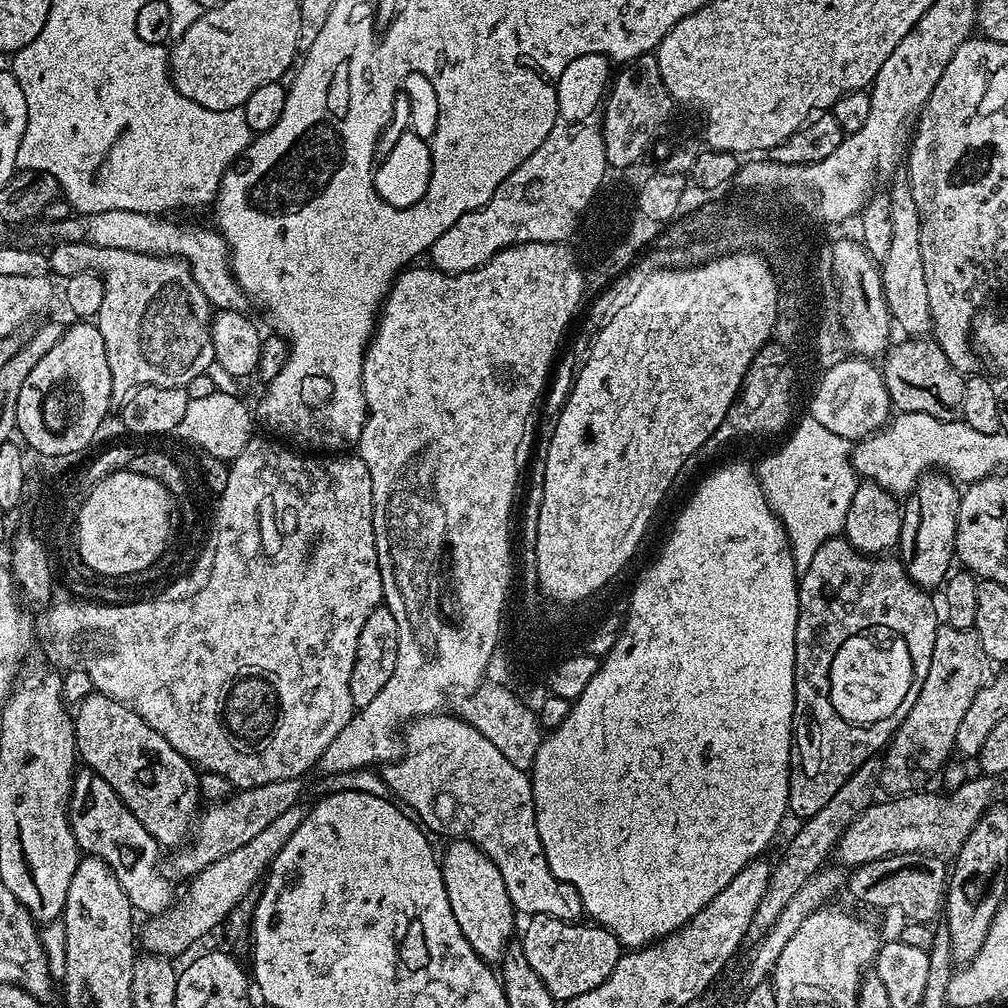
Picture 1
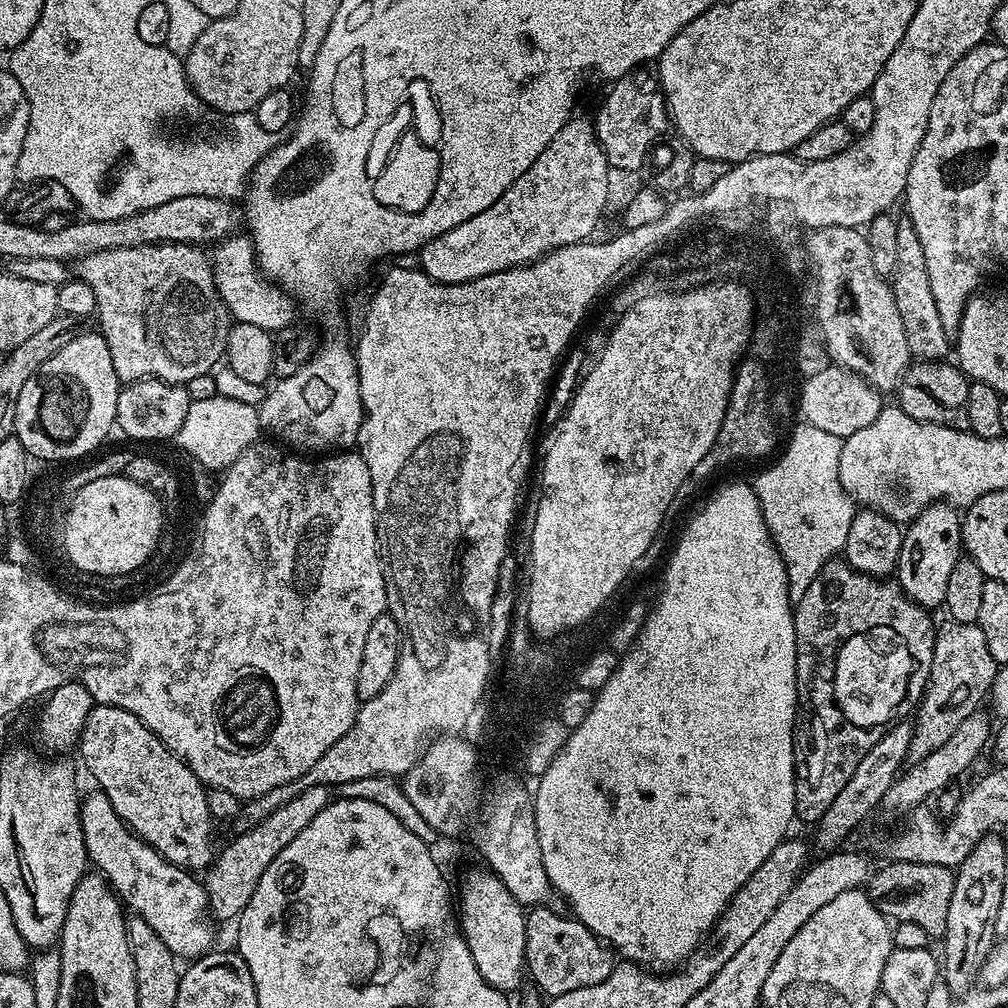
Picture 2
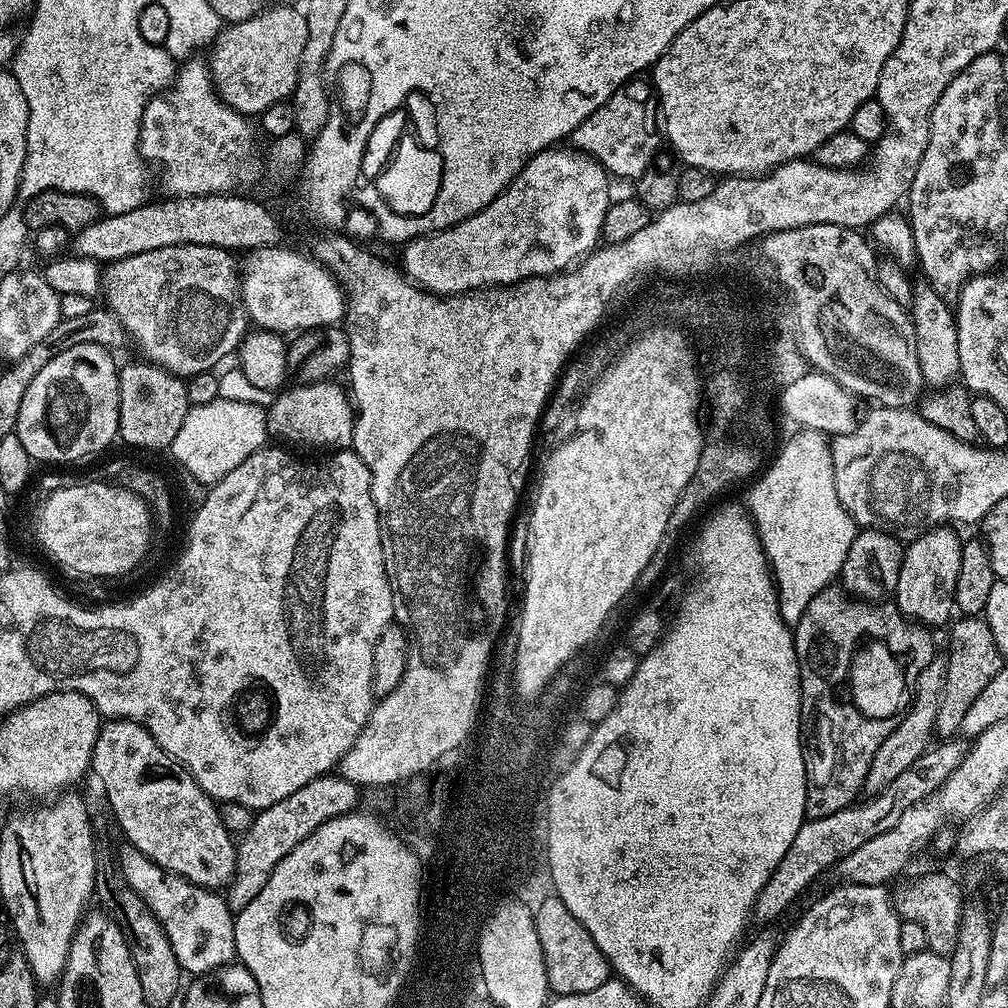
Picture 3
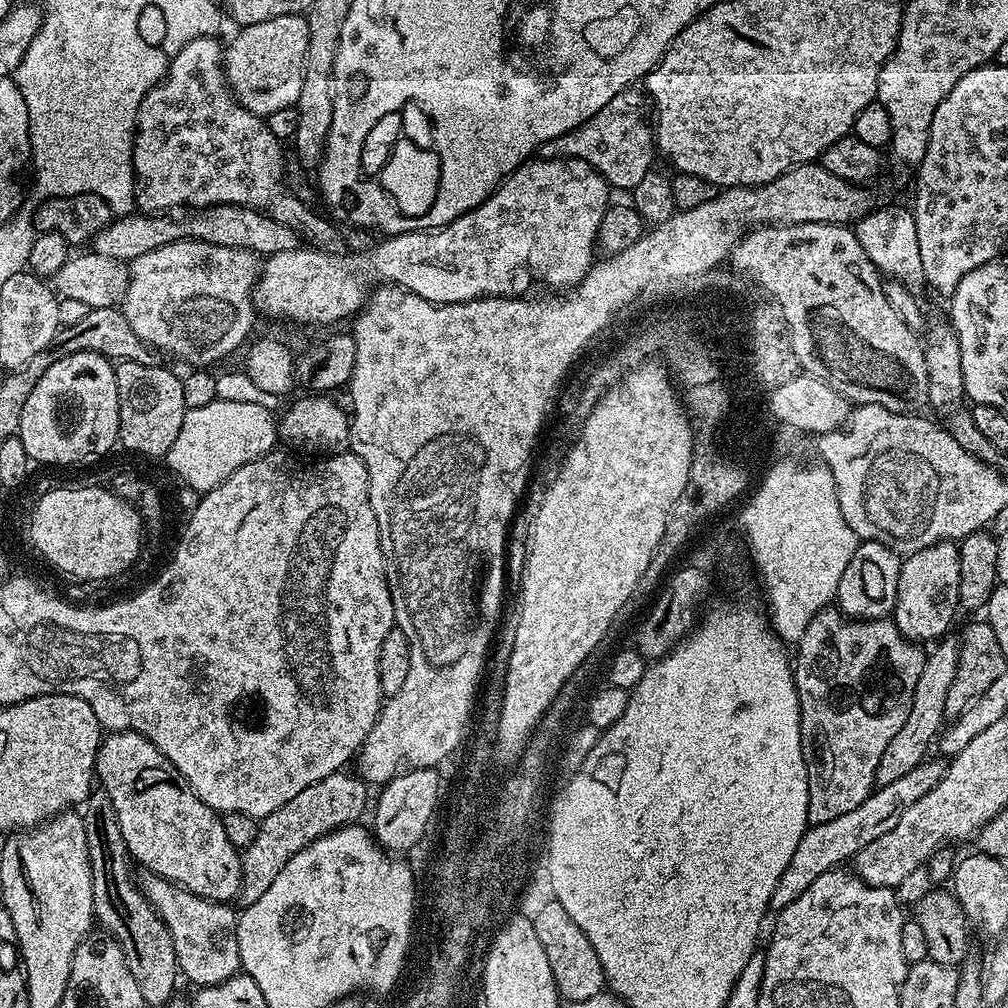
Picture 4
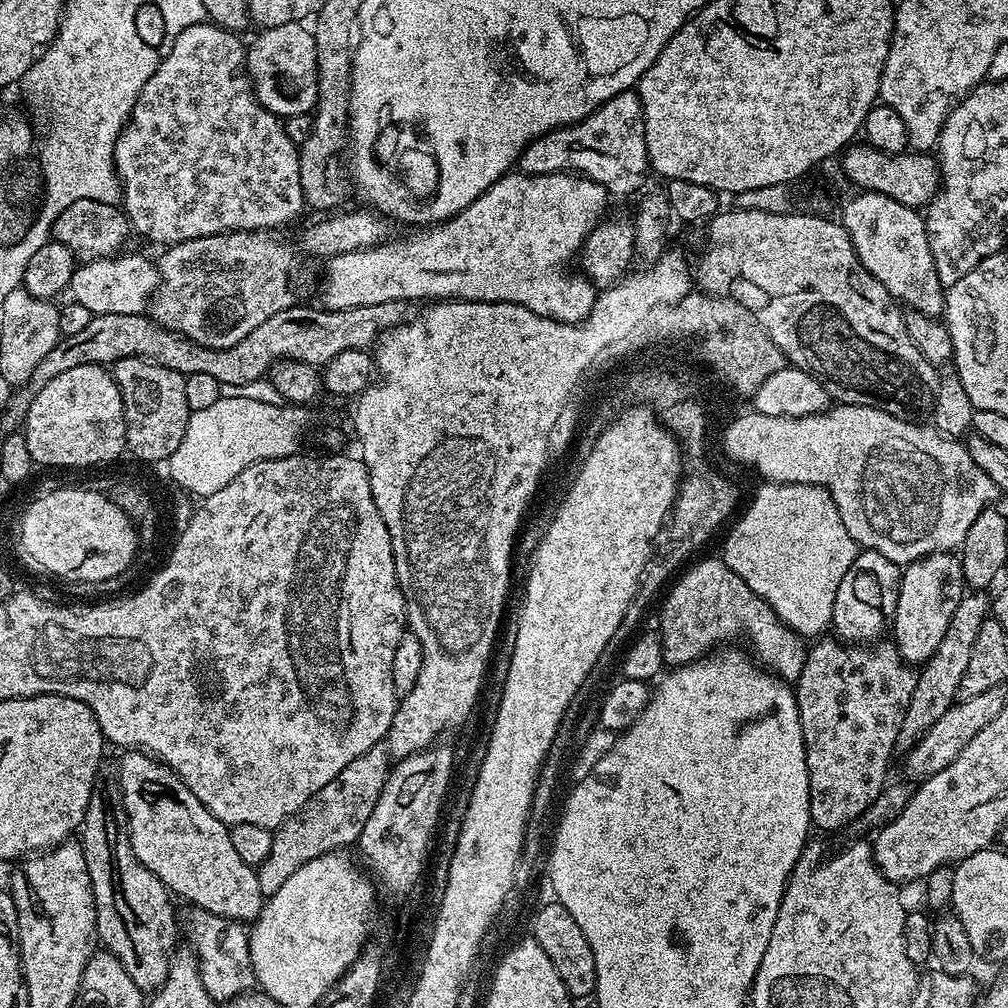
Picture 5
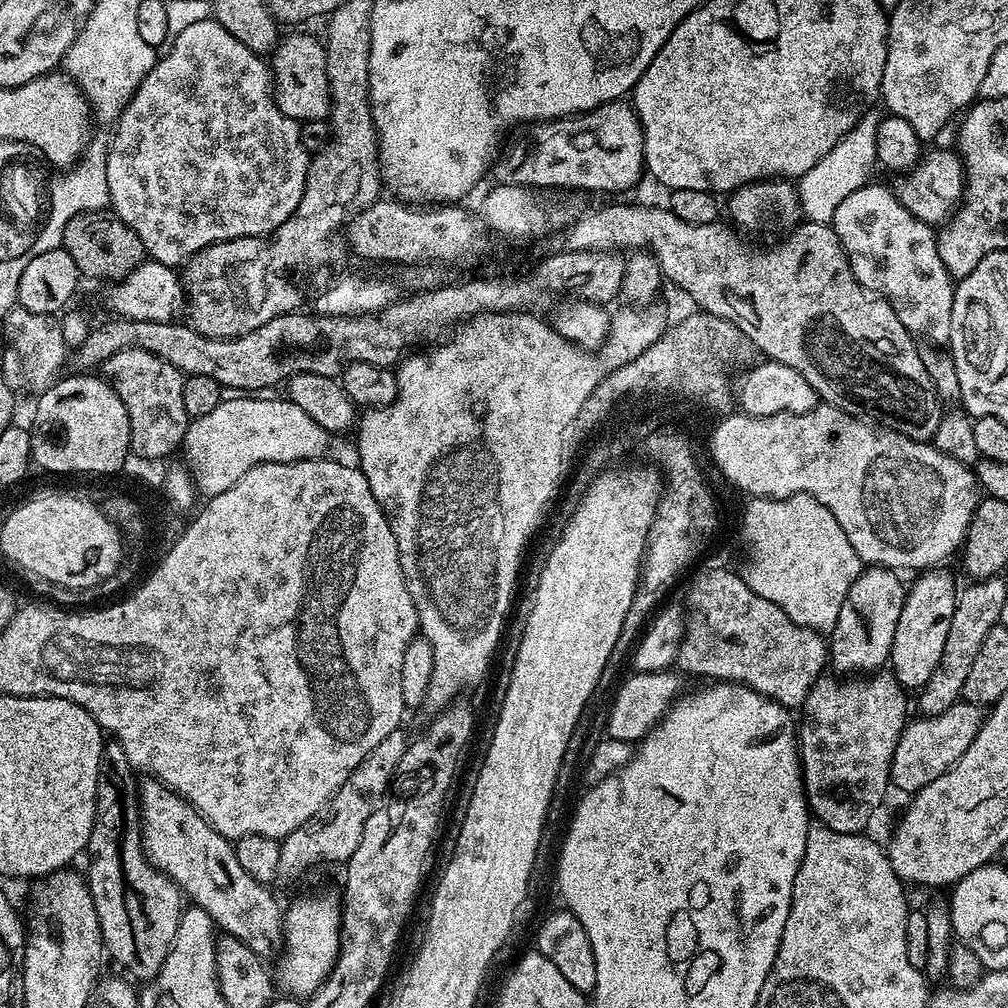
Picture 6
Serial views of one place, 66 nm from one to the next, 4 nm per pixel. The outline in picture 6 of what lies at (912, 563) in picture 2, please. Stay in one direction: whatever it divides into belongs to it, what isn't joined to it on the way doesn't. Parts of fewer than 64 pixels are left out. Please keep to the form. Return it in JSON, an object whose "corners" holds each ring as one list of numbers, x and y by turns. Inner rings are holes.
{"corners":[[940,566,924,570,907,589,902,614,898,614,898,630,894,630,894,642,890,653,890,671,900,687,918,690,934,674,946,646,946,634,950,630,950,618,954,618,954,606,958,584]]}

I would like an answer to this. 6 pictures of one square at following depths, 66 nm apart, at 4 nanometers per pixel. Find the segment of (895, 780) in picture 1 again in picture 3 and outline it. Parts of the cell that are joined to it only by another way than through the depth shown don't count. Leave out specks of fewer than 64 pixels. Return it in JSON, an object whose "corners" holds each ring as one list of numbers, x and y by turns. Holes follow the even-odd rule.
{"corners":[[966,616,957,619,951,628,952,641,948,644,948,660,946,659,944,664,944,688,941,690,935,729,944,738,955,737,961,731,962,718,966,718,966,710,970,710,970,706,974,706,974,698,978,698,978,694,982,694,982,690,986,690,986,682,990,682,990,678,994,678,994,674,1002,667,1000,651,998,646,994,646,994,634,990,634,990,626,983,618]]}

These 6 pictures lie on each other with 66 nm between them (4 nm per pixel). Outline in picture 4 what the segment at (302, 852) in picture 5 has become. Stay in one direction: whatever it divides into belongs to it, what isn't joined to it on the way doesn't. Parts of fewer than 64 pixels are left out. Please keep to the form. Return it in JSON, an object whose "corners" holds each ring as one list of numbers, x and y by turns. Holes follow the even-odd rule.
{"corners":[[341,770,322,778,322,782,314,782,314,786,306,786,306,790,286,802,286,806,259,821,257,836,242,852,239,903,247,906,258,902,258,898,266,894,270,882,278,878,282,868,310,842,328,832,355,825,364,807,367,804,369,807,368,791,369,785,359,775,351,776,348,770]]}

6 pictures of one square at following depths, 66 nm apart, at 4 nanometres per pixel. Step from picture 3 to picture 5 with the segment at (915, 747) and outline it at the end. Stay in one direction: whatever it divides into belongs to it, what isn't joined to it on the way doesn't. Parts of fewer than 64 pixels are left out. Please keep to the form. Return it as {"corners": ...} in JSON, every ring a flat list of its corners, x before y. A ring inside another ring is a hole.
{"corners":[[972,590,962,598,962,602,958,602,958,610,954,610,950,626,946,626,946,634,942,637,938,650,934,650,930,659,916,672,914,694,910,694,910,706,906,706,906,718,902,718,896,739,897,753,908,753,926,734,926,730,930,730,930,726,934,726,934,722,938,722,938,718,942,718,942,714,946,714,946,710,957,703,962,674,966,674,970,654,974,651,974,638,978,638,982,622,990,618,990,600,984,596,987,595,983,591]]}

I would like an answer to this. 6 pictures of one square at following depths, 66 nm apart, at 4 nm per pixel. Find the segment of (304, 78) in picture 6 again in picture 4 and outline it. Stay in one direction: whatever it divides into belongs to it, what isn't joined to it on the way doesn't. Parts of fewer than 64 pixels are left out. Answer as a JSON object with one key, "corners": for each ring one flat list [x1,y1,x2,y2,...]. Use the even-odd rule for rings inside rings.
{"corners":[[303,15,275,16,266,22,245,24,240,33,227,42,223,49,223,67,227,75,228,91,246,110,256,116,267,118,283,108,295,105,304,81,304,55,308,52,308,21]]}

